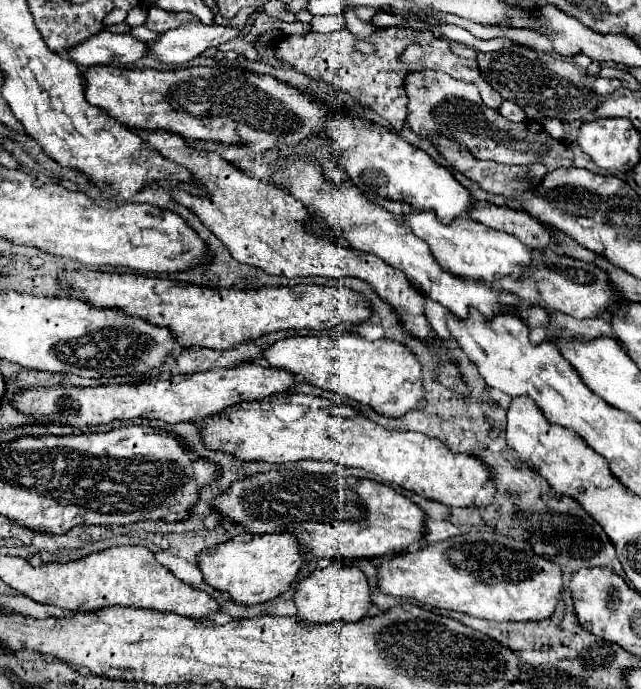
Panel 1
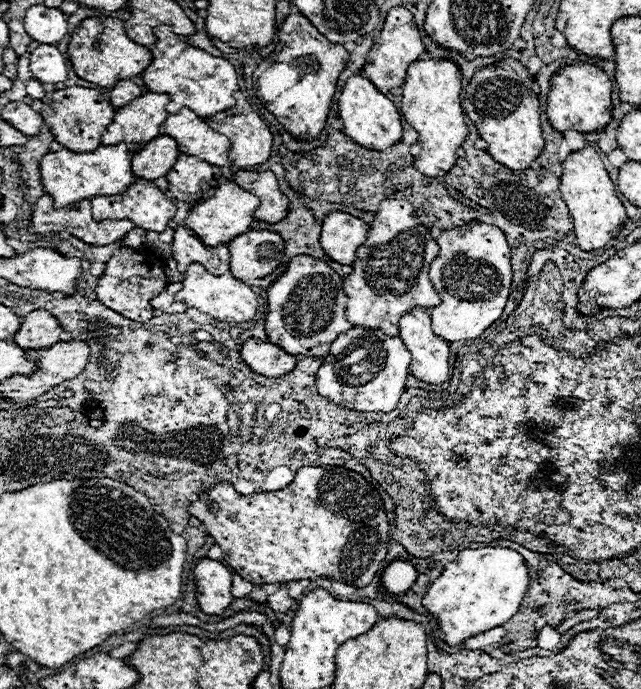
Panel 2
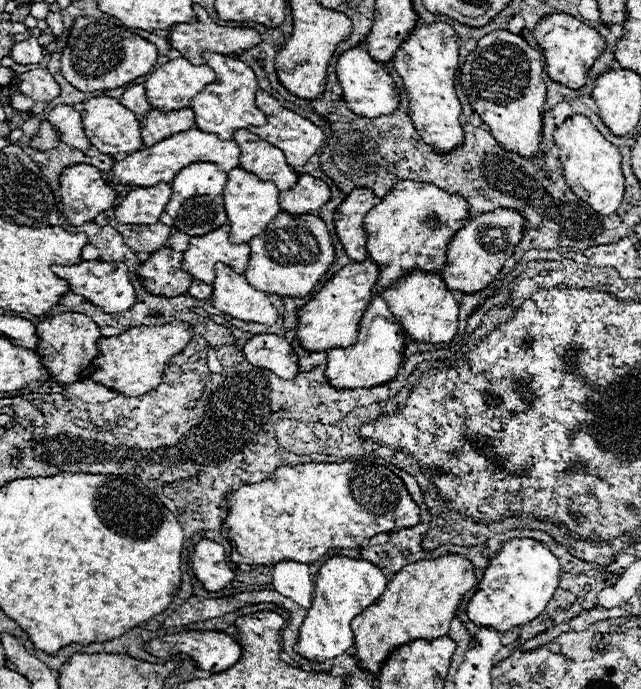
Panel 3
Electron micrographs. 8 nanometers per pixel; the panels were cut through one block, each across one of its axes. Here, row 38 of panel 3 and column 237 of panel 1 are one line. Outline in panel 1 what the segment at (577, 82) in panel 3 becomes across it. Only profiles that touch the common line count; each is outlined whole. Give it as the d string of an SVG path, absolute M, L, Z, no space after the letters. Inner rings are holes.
M238 534L234 540L198 554L198 568L204 582L220 592L228 592L232 602L246 606L270 602L278 594L286 592L304 564L306 560L302 558L302 550L294 534Z

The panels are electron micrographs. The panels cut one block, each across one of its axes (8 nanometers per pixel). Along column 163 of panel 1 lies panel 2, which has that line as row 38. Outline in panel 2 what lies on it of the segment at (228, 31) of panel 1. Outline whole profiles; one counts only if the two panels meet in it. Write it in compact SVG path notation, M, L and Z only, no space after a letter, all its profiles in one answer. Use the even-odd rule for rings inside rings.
M36 4L24 16L24 30L40 44L56 44L68 32L68 20L60 8Z

